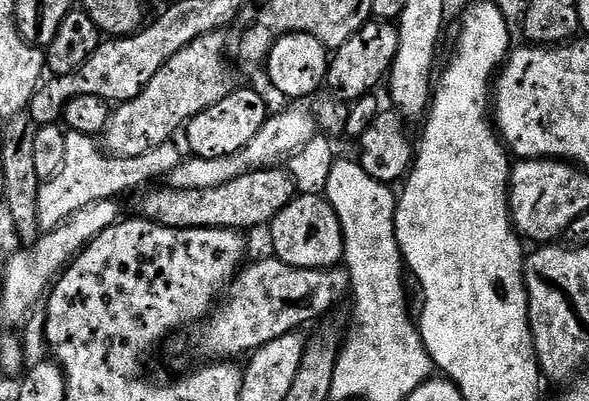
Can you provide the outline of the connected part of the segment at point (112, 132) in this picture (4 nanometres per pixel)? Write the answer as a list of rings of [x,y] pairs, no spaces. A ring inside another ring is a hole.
[[[209,32],[172,54],[136,98],[121,101],[109,113],[104,129],[107,153],[134,156],[167,143],[177,128],[179,131],[193,116],[235,91],[236,84],[226,73],[226,56],[222,53],[226,44],[220,37],[218,32]]]

